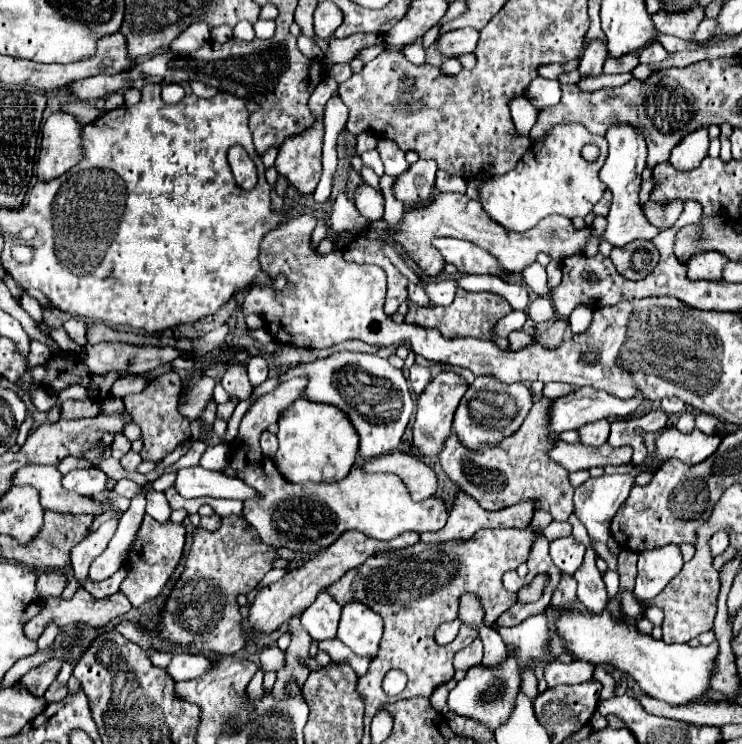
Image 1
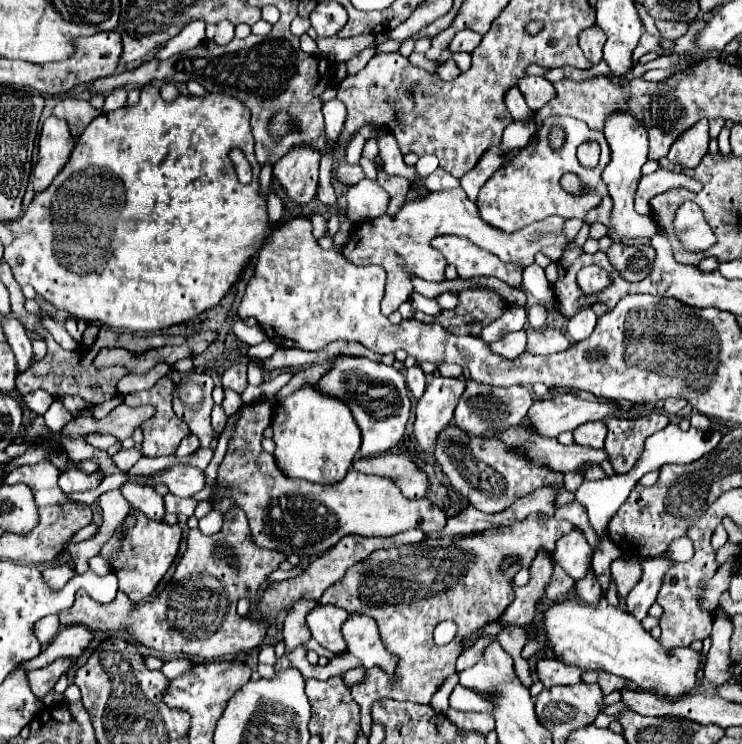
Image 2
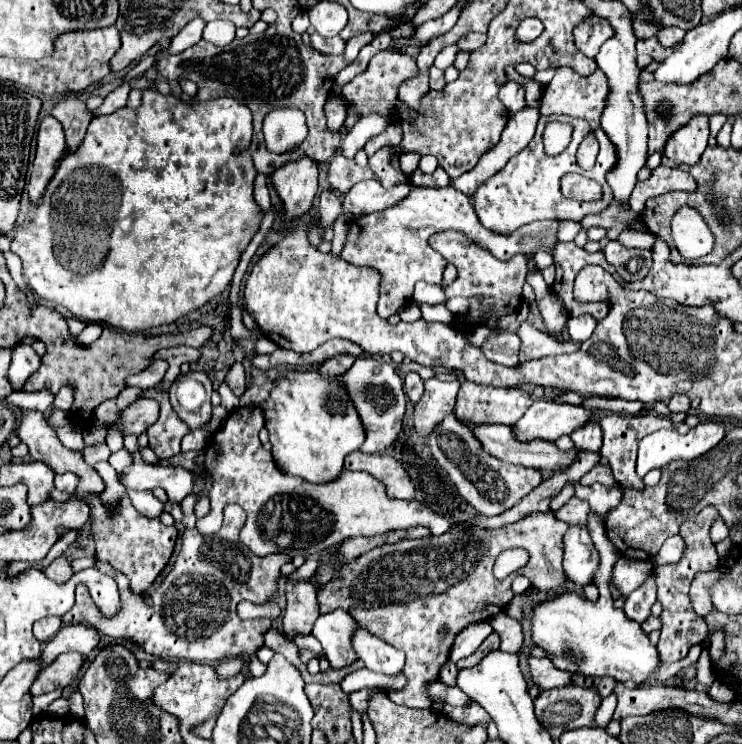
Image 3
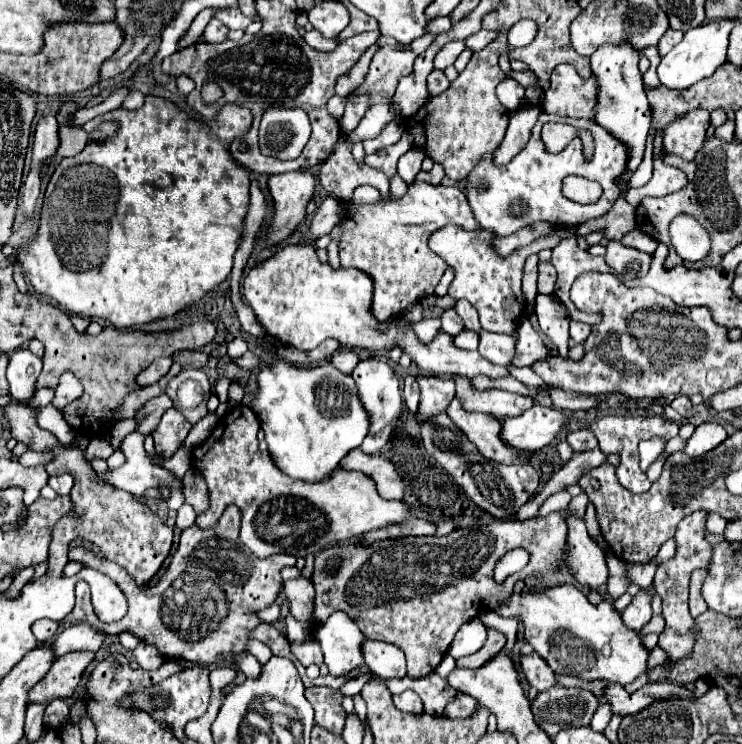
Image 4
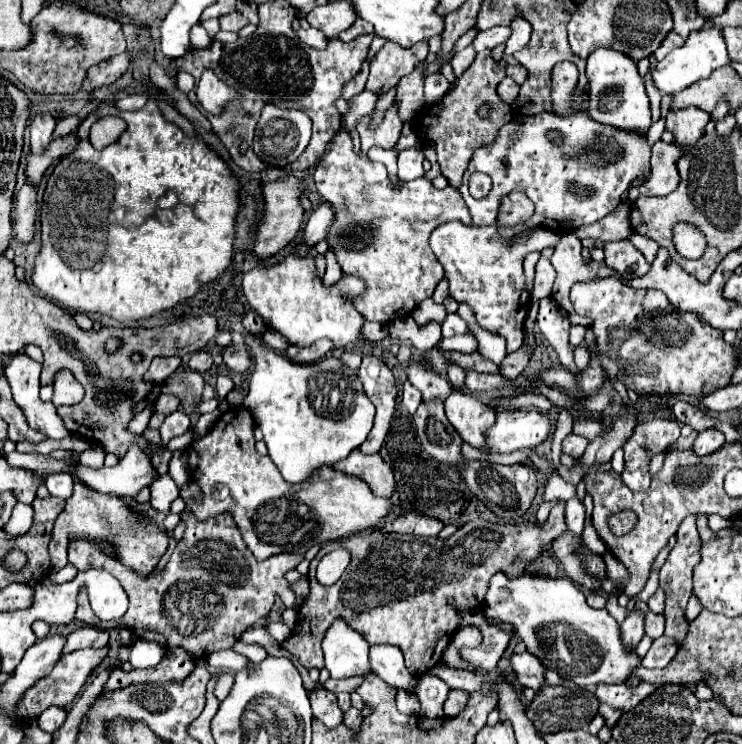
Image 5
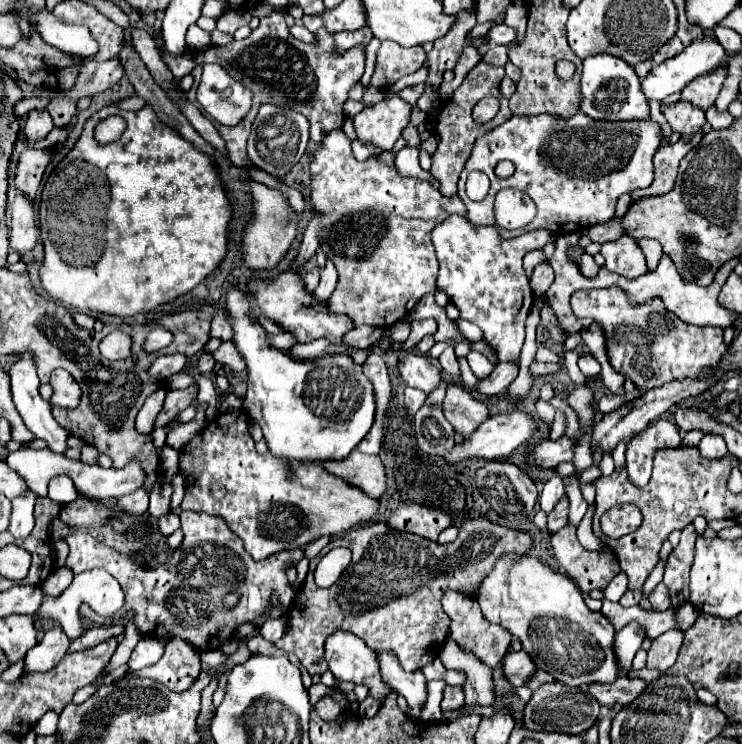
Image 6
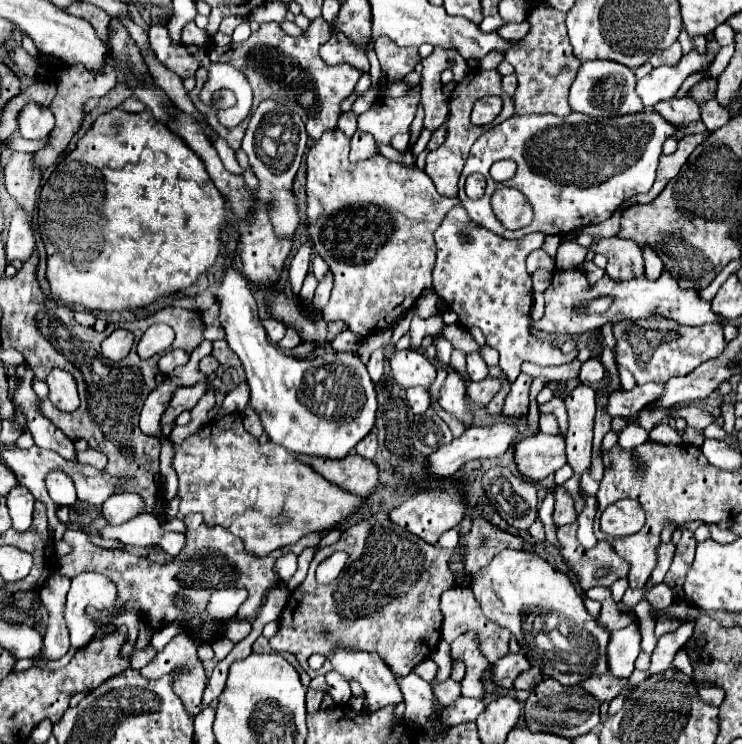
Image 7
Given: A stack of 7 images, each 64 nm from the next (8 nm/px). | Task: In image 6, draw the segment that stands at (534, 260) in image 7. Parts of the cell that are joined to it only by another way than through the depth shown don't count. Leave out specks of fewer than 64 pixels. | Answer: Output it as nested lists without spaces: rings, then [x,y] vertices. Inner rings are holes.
[[[542,250],[528,252],[528,254],[524,256],[524,270],[526,270],[526,276],[532,276],[532,270],[534,270],[534,268],[536,268],[540,262],[548,262]]]

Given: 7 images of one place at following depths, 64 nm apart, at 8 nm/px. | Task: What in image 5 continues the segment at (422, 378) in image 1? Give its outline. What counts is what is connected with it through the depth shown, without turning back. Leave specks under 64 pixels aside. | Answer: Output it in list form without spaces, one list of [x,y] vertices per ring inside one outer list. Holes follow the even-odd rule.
[[[406,380],[406,382],[404,382],[404,390],[402,390],[402,404],[408,408],[408,412],[410,412],[410,414],[414,414],[414,412],[416,412],[416,408],[420,406],[420,402],[422,402],[420,390],[418,390],[418,388],[414,388],[414,386]]]

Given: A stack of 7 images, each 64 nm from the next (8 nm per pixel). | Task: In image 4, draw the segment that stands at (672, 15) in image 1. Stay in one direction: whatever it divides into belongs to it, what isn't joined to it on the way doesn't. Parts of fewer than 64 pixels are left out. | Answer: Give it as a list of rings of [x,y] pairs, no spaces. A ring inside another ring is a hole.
[[[668,28],[666,32],[664,32],[664,36],[660,38],[660,42],[658,42],[658,50],[660,50],[660,54],[664,56],[664,54],[668,54],[680,40],[682,40],[682,32],[680,30],[672,30],[672,28]]]

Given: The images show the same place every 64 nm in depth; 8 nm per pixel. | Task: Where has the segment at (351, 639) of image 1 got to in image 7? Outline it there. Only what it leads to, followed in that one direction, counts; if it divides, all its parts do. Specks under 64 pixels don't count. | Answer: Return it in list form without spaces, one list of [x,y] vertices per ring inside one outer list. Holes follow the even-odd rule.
[[[410,672],[408,676],[396,676],[396,682],[406,700],[404,722],[414,728],[426,726],[428,716],[432,714],[432,704],[436,704],[436,708],[442,708],[432,692],[432,686],[426,680],[420,680],[420,676],[414,672]]]

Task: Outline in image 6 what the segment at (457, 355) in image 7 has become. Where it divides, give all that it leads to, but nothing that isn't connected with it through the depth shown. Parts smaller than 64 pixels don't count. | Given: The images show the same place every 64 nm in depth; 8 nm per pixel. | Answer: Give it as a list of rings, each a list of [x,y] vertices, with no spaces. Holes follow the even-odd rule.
[[[458,358],[458,360],[460,360],[461,379],[464,382],[464,386],[470,388],[470,390],[474,390],[474,386],[480,382],[480,378],[476,378],[472,374],[472,370],[468,368],[468,362],[464,358]]]

